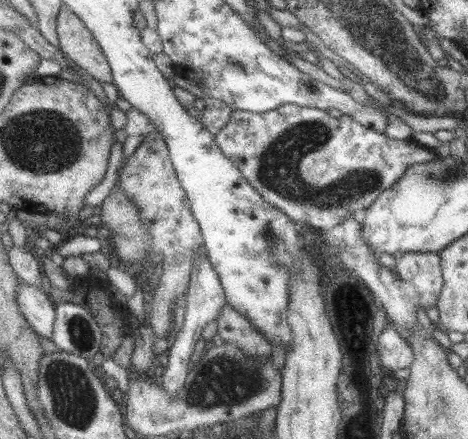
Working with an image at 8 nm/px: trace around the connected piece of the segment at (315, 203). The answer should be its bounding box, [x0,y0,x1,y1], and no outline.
[214,104,438,232]

